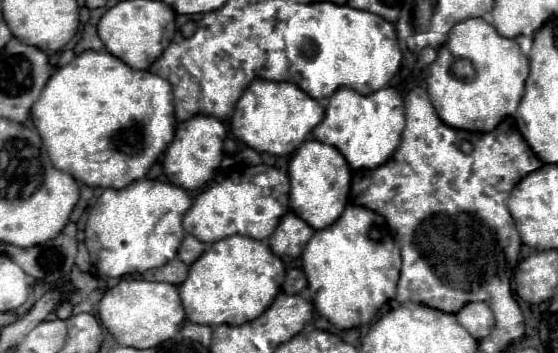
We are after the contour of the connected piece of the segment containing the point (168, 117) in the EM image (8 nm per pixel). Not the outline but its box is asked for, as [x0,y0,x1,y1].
[31,51,175,189]

